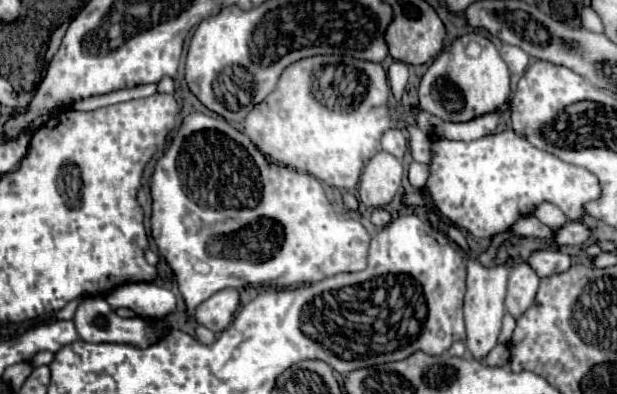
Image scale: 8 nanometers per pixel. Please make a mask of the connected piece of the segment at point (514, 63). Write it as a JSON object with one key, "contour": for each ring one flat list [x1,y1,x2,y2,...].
{"contour":[[503,44,501,58,509,66,509,72,517,74,517,76,521,76,529,64,529,56,519,46,511,46,511,44]]}

